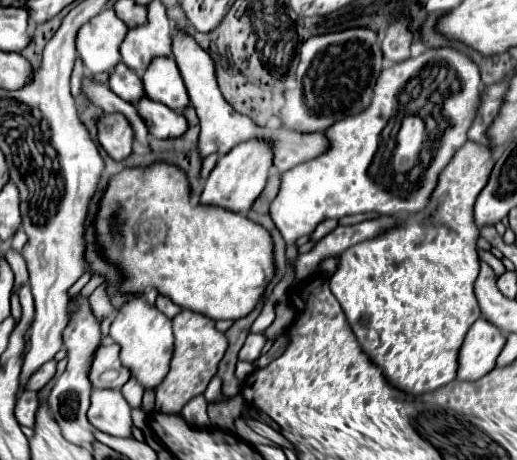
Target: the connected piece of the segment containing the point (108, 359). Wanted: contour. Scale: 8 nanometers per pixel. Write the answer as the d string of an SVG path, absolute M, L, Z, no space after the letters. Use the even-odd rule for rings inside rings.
M110 343L110 345L100 345L94 353L94 359L92 359L92 365L90 365L90 371L88 371L88 377L92 381L94 387L98 389L120 389L128 379L130 379L130 371L120 363L118 359L118 353L120 353L120 347L116 343ZM106 369L116 369L118 371L118 379L112 381L112 383L104 383L100 381L100 373L104 373Z

